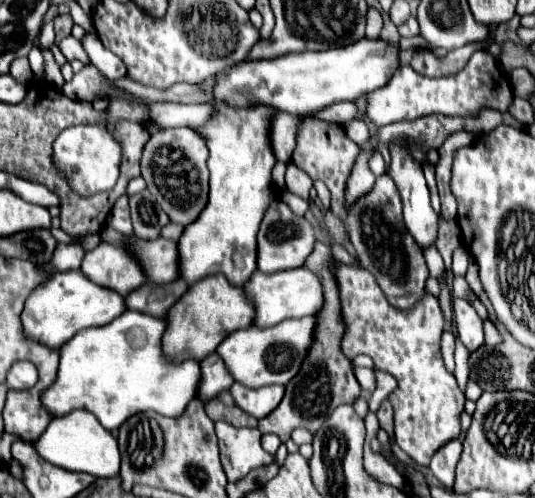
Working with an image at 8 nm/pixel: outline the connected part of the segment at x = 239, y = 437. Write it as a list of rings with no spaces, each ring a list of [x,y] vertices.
[[[218,421],[216,435],[220,441],[220,459],[228,481],[238,481],[254,467],[272,463],[272,457],[260,447],[262,433],[258,429],[238,429]]]

